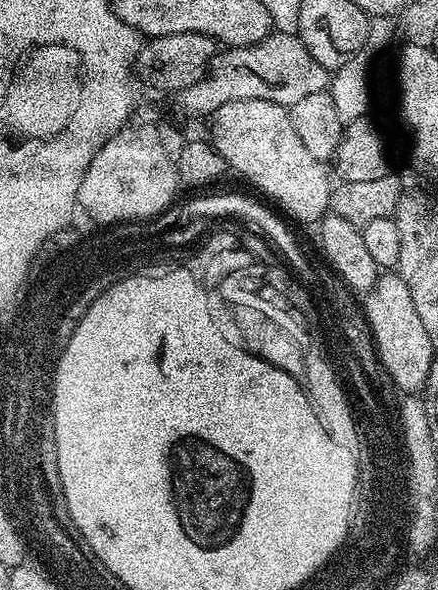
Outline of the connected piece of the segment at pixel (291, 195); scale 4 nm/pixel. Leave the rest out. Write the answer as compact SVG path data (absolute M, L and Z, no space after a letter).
M237 100L217 108L209 122L209 141L224 163L248 178L261 193L268 194L288 219L315 224L328 213L333 193L332 175L305 148L301 136L297 136L288 107L273 104L273 100Z

